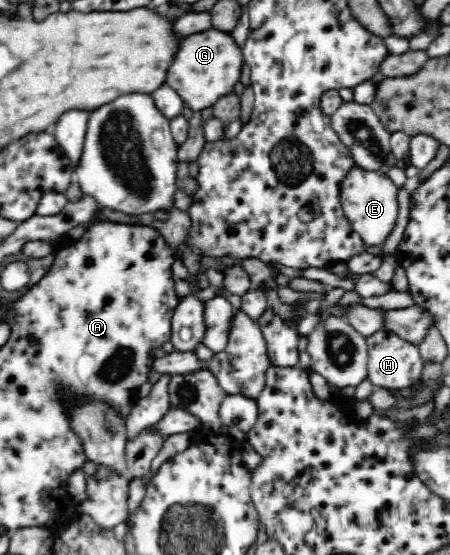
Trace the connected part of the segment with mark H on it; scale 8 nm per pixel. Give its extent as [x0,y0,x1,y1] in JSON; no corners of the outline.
[366,329,423,393]

